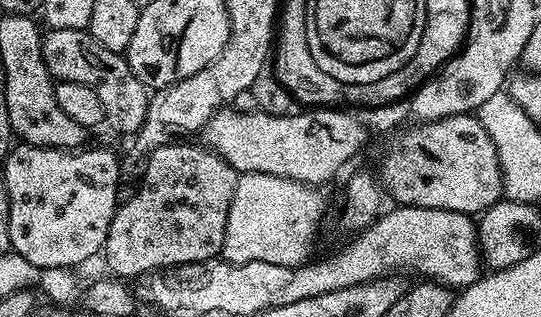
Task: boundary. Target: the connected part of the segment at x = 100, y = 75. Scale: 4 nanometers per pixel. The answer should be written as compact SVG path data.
M48 29L43 32L42 57L46 61L46 69L56 81L78 81L78 85L90 85L98 93L98 101L102 101L102 109L107 126L121 131L127 137L132 137L146 121L148 102L150 98L149 88L134 77L127 58L121 52L106 49L102 41L98 41L87 29Z

